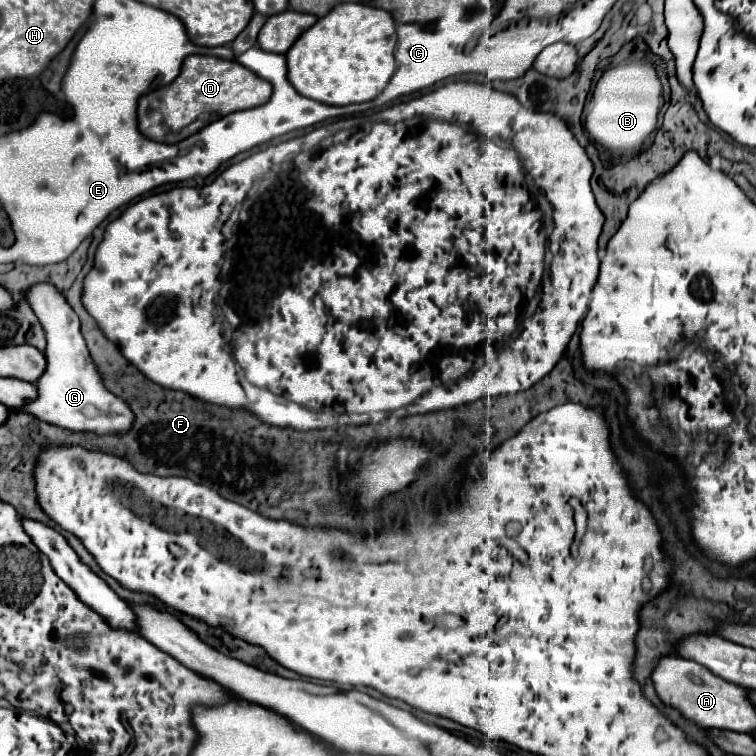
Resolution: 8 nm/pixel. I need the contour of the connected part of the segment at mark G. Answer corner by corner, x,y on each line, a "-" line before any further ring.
46,282
30,286
26,290
26,300
46,332
48,348
44,354
48,368
36,382
38,398
32,404
20,408
20,412
34,414
48,424
68,428
72,432
94,432
98,436
124,436
126,432
130,432
134,424
134,412
120,396
112,394
104,386
102,376
96,370
96,364
86,348
86,340
80,332
80,320
68,304
66,296
58,292
54,284

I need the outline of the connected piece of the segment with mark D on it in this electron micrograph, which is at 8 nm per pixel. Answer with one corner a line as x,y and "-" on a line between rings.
194,54
184,60
182,72
174,82
138,100
138,128
148,140
176,144
230,112
248,110
268,102
270,94
270,82
262,80
236,60

